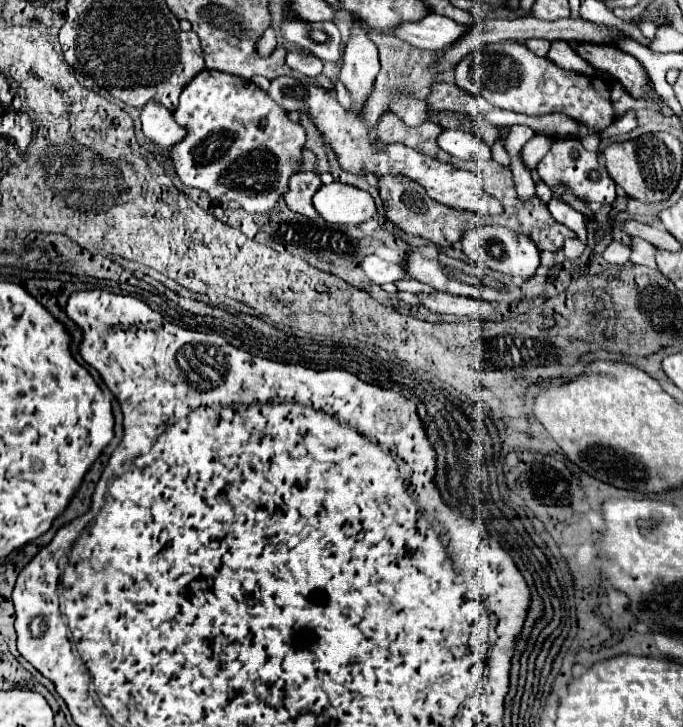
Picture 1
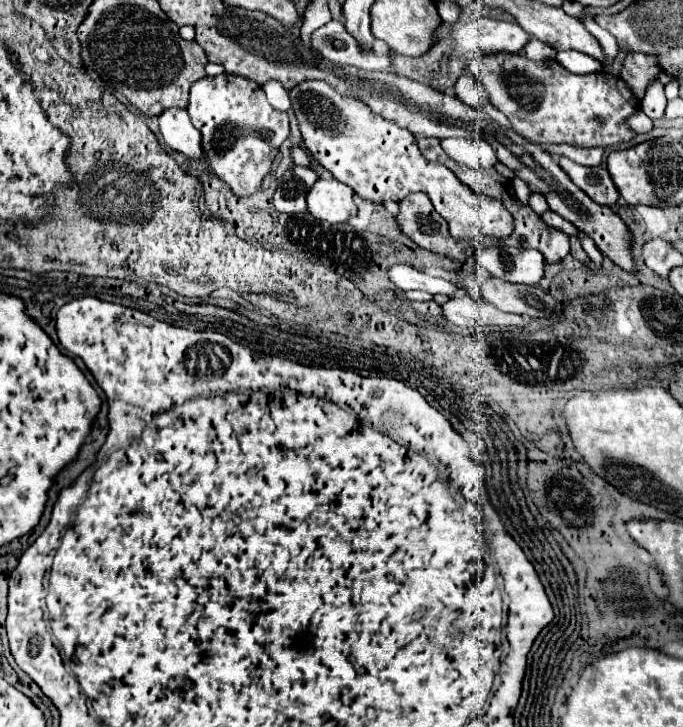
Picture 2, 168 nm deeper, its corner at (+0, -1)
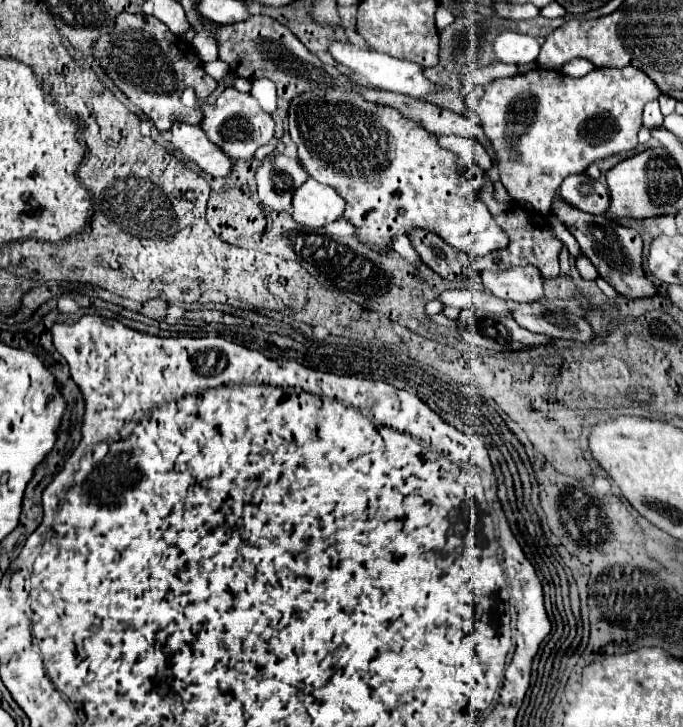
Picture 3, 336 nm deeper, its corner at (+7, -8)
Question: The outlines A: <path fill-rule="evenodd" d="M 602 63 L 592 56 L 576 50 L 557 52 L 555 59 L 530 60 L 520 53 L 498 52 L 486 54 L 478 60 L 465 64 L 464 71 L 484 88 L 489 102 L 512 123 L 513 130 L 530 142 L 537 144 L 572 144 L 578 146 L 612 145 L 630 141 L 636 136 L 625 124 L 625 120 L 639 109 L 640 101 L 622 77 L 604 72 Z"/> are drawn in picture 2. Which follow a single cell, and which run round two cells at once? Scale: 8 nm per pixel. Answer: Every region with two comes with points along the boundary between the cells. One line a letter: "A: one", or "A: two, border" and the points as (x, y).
A: two, border (555, 58), (561, 65), (573, 73), (582, 74), (602, 71)

